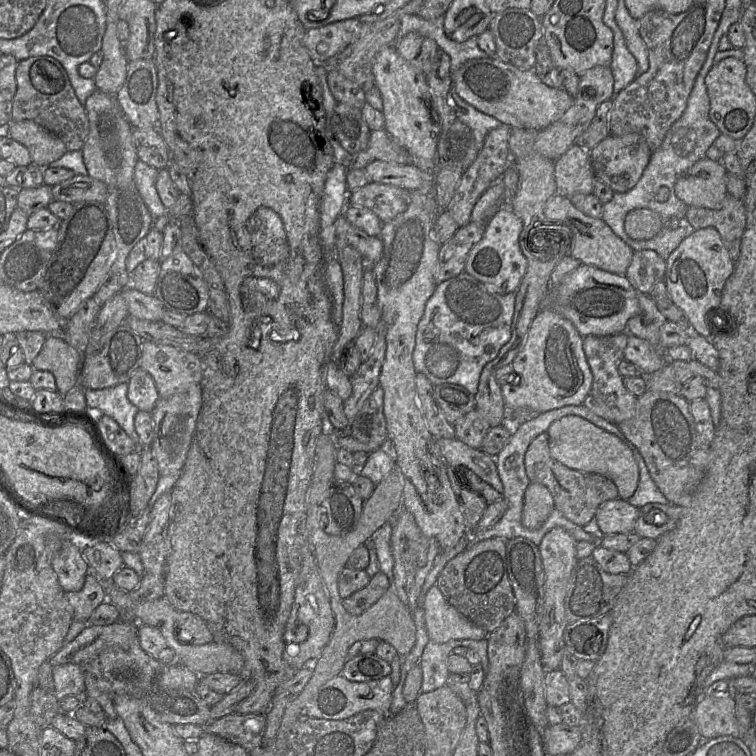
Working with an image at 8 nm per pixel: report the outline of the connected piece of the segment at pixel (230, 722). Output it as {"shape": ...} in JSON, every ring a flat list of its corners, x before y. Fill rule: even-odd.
{"shape":[[230,713,210,721,204,731,250,751,263,744,265,714]]}

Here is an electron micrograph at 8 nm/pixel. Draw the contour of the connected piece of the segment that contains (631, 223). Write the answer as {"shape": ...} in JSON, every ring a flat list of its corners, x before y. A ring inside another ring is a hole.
{"shape":[[648,208,629,211,625,217,624,229,634,240,648,240,658,235,665,227,659,214]]}

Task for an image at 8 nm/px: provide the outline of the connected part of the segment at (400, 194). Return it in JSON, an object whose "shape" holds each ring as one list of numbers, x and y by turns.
{"shape":[[373,182,347,194,348,206,368,208,382,223,389,222,403,213,410,201,411,192,407,189]]}

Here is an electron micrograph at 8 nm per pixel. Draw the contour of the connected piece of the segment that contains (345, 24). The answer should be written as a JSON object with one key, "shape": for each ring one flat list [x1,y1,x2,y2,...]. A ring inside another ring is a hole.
{"shape":[[352,18,317,29,307,29,304,46,312,61,324,65,329,58,343,51,357,38,363,24,360,18]]}

